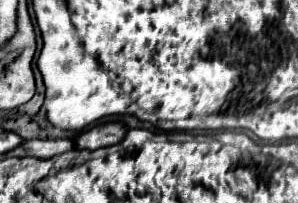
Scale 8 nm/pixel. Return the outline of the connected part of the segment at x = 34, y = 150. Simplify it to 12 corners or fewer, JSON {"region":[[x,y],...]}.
{"region":[[26,140],[18,156],[52,158],[72,150],[72,140]]}

